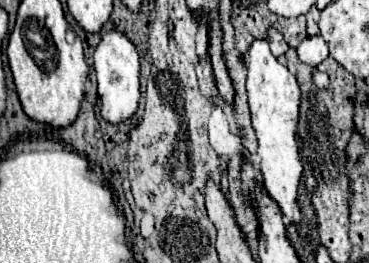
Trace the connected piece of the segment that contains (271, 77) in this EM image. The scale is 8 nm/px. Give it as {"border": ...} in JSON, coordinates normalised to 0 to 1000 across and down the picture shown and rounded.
{"border":[[[688,152],[672,213],[672,395],[683,426],[683,479],[699,532],[699,593],[710,608],[705,646],[715,669],[715,715],[759,783],[759,798],[791,837],[813,844],[808,783],[808,700],[818,677],[818,608],[808,570],[808,449],[813,449],[813,327],[808,304],[764,251],[732,198],[721,152]]]}

